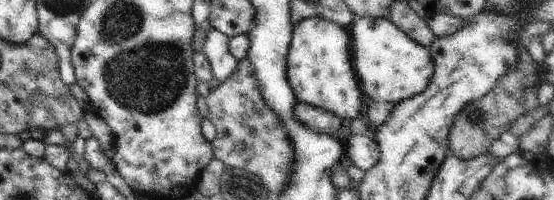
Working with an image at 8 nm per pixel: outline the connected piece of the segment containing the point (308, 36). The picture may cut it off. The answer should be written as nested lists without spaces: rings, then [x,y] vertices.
[[[308,18],[294,26],[287,54],[287,80],[298,103],[309,104],[309,106],[327,110],[331,114],[337,114],[337,118],[341,118],[342,121],[357,117],[361,106],[365,106],[367,102],[353,66],[351,46],[349,28],[343,28],[341,24],[329,22],[324,18]]]

